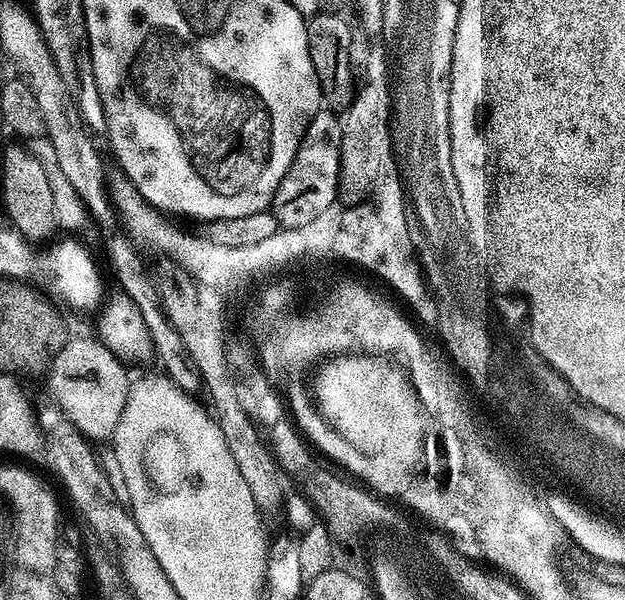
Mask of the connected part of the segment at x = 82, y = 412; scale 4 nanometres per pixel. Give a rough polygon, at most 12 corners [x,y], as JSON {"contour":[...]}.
{"contour":[[66,340],[50,402],[86,439],[112,438],[130,370],[100,340]]}

